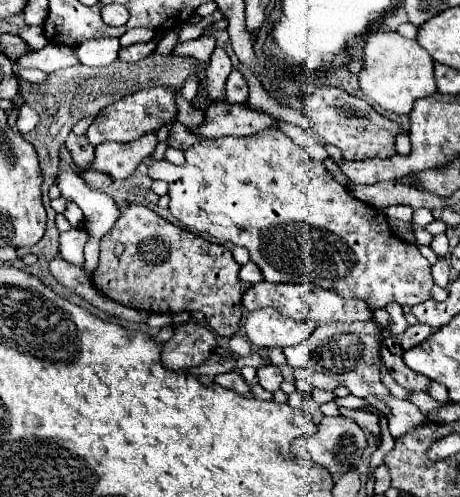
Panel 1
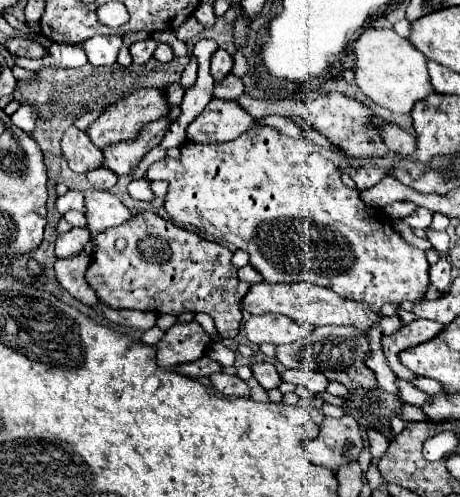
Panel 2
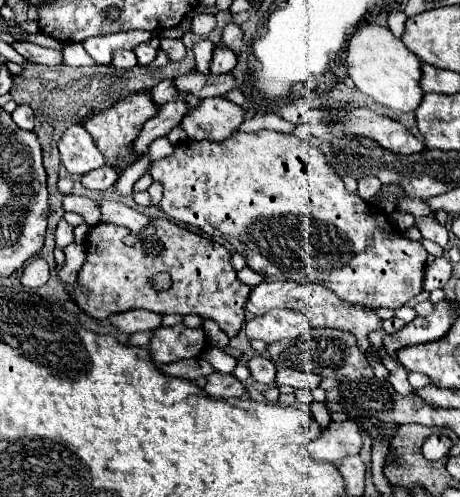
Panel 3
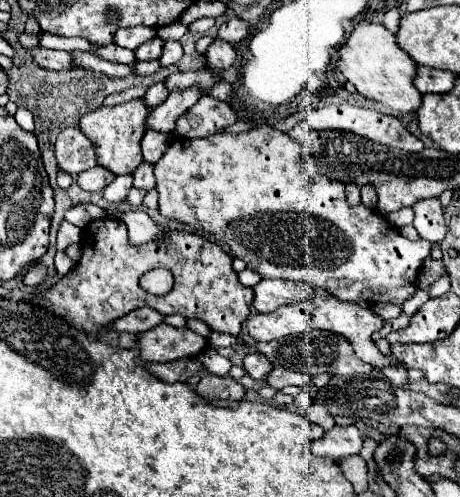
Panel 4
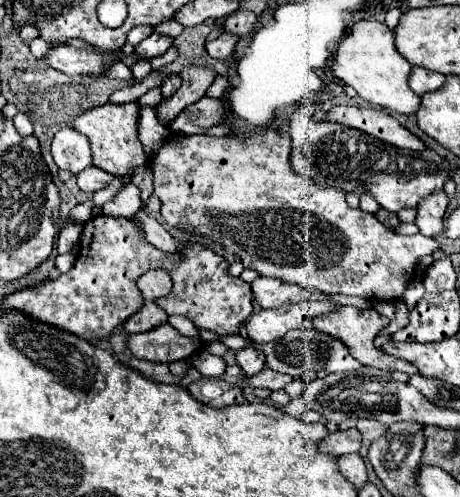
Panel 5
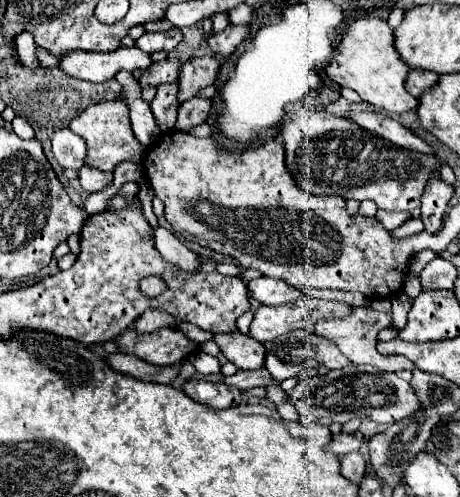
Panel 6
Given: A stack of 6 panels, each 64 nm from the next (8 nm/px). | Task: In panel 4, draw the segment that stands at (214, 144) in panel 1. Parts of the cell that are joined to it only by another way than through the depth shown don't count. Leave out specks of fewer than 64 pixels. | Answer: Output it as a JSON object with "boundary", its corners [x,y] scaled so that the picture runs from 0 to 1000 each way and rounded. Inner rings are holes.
{"boundary":[[[561,254],[548,258],[539,266],[526,270],[461,270],[448,278],[422,278],[422,282],[404,282],[404,278],[383,278],[370,286],[365,302],[357,306],[357,314],[335,330],[335,350],[339,350],[339,382],[348,390],[348,431],[365,443],[383,443],[391,451],[409,451],[426,463],[439,463],[448,471],[461,471],[470,483],[496,491],[500,507],[517,519],[526,519],[539,535],[539,543],[561,547],[570,559],[613,559],[613,563],[639,563],[639,567],[661,567],[661,571],[678,571],[691,575],[709,588],[717,588],[722,596],[730,596],[735,604],[787,604],[787,608],[852,608],[874,616],[900,588],[904,588],[904,559],[909,559],[909,539],[917,531],[917,523],[926,515],[935,515],[935,499],[939,487],[913,479],[913,483],[887,483],[878,479],[852,451],[843,451],[826,431],[809,427],[804,419],[778,410],[778,414],[757,414],[752,406],[752,390],[748,390],[748,370],[730,366],[730,362],[709,362],[709,354],[696,354],[691,346],[674,346],[670,338],[657,334],[652,314],[657,314],[657,294],[635,282],[626,270],[587,258],[587,254]]]}

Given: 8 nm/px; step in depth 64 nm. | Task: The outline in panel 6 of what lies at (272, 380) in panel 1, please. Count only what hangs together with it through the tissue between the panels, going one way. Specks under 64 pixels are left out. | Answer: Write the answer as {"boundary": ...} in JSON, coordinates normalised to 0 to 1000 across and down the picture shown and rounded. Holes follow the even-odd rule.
{"boundary":[[[496,668],[470,672],[465,688],[474,692],[478,708],[522,744],[557,744],[574,736],[574,696],[526,668]]]}

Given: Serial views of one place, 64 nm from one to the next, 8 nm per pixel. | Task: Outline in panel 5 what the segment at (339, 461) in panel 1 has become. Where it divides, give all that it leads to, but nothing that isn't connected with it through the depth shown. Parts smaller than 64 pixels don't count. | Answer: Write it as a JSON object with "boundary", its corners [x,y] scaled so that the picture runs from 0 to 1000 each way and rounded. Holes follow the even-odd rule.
{"boundary":[[[761,861],[757,869],[730,869],[730,873],[717,873],[696,893],[696,909],[735,922],[735,918],[748,918],[748,913],[761,913],[761,909],[778,909],[783,885],[787,885],[787,877],[774,861]]]}

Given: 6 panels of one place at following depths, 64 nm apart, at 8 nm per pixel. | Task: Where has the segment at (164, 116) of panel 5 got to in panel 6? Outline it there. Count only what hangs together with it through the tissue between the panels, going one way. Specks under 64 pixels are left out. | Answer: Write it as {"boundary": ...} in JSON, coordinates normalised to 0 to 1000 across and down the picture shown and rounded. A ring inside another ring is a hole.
{"boundary":[[[435,113],[400,125],[387,157],[391,169],[387,201],[400,205],[409,197],[422,197],[435,177],[465,169],[474,141],[478,141],[478,121],[470,113]]]}

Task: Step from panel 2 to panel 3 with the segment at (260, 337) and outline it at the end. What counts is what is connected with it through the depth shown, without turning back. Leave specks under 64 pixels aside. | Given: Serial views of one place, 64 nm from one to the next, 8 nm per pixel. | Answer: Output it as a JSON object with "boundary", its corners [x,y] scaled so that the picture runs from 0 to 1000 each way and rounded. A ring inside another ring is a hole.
{"boundary":[[[591,624],[574,636],[552,636],[535,648],[535,672],[539,680],[574,684],[578,692],[591,692],[600,684],[617,680],[652,680],[674,664],[674,652],[665,636],[648,624]]]}

